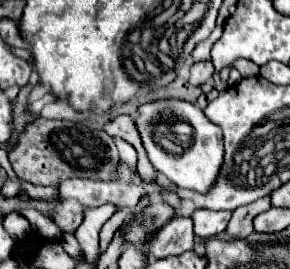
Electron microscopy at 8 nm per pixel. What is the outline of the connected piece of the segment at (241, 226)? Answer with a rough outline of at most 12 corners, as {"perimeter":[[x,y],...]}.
{"perimeter":[[269,197],[235,209],[227,233],[245,239],[253,219],[271,207]]}

